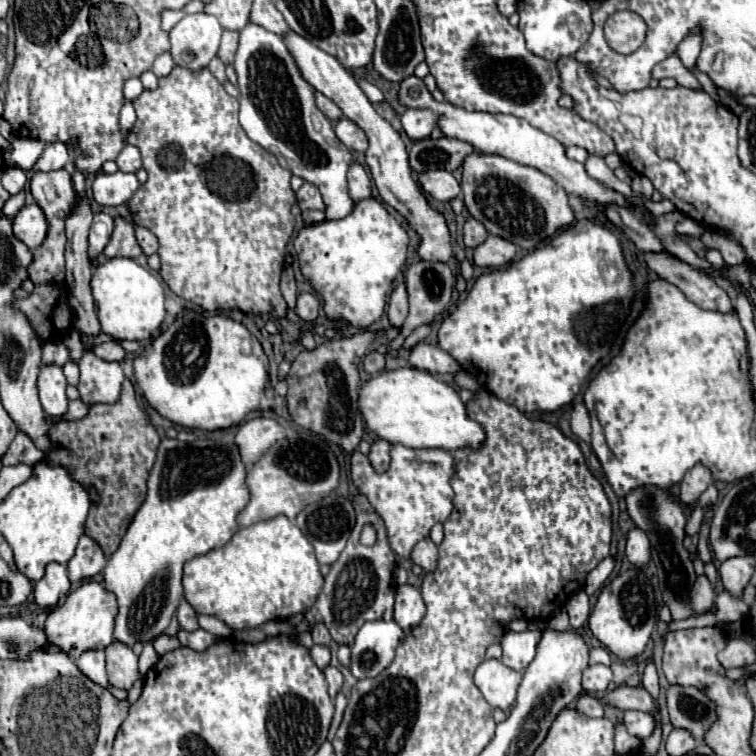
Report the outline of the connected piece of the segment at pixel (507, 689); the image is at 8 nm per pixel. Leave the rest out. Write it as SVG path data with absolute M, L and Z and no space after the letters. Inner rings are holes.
M485 660L475 672L475 684L491 708L509 710L515 704L521 672L507 668L501 660Z

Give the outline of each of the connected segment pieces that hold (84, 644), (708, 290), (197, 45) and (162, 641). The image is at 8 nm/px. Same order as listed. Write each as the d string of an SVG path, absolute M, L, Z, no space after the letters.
M89 580L89 582L83 582L77 590L69 592L65 604L55 608L49 614L45 622L45 632L51 644L61 648L67 656L79 658L85 650L105 650L115 640L113 638L115 616L117 616L115 594L107 592L103 584Z
M645 254L645 260L653 272L663 280L675 284L691 302L703 310L733 312L733 302L709 276L693 270L689 264L671 258L669 254Z
M205 12L185 14L169 32L175 66L189 68L193 72L207 68L219 50L221 32L223 28L215 16Z
M161 634L161 636L157 636L157 640L153 642L153 646L155 646L155 652L157 652L159 656L163 656L165 652L171 652L171 650L179 648L179 646L181 646L181 642L179 642L177 638L173 638L173 636Z

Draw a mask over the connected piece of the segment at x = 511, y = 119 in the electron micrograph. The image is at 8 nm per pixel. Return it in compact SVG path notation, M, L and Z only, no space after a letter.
M407 76L403 82L401 82L401 90L399 90L399 100L407 106L407 108L429 108L433 110L435 114L439 114L439 128L443 130L443 134L447 138L457 138L457 140L463 140L467 144L471 144L473 148L481 150L481 152L487 152L487 154L499 154L503 158L509 158L509 160L515 160L519 164L525 164L525 166L531 166L531 168L537 168L539 172L551 176L569 196L577 196L581 200L587 200L587 202L595 202L595 204L617 204L617 206L623 206L623 208L629 208L629 210L635 210L629 200L613 190L613 188L607 188L603 182L591 178L587 172L585 172L585 166L575 162L575 160L569 160L567 154L565 154L565 146L555 140L553 136L541 132L539 128L533 128L531 124L527 124L527 120L523 118L517 118L517 116L505 116L505 114L487 114L487 112L469 112L465 108L459 108L459 106L453 106L449 102L435 102L429 94L429 90L425 88L423 80L419 80L417 76Z

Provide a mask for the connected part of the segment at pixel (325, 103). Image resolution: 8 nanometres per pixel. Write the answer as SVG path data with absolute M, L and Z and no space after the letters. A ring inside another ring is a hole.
M315 92L315 98L317 98L319 110L321 110L329 120L339 120L339 118L343 118L341 108L339 108L333 100L329 100L327 96L323 96L323 94L319 94L319 92Z

